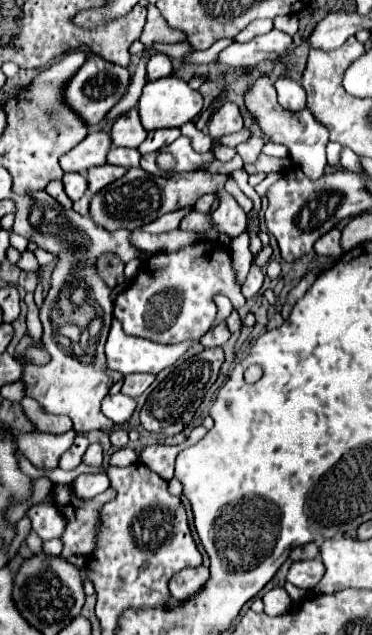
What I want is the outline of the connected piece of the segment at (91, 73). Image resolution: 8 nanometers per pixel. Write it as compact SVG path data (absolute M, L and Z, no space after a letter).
M92 55L70 79L68 83L64 85L62 89L62 99L64 103L90 127L98 125L104 115L122 99L122 95L126 93L128 89L128 83L130 83L130 75L128 75L128 69L124 67L118 67L118 65L112 65L96 55Z

